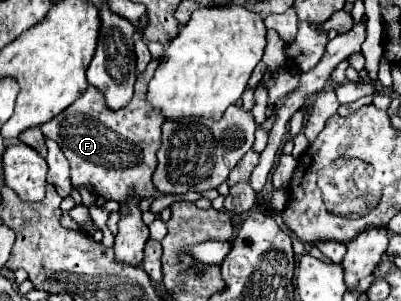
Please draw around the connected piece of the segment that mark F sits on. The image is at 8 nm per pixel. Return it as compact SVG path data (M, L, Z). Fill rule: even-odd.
M164 44L160 58L150 60L146 70L138 76L134 100L130 102L130 106L118 112L110 112L110 108L106 108L106 102L102 100L102 94L96 88L88 88L72 106L60 112L60 116L40 126L42 134L58 142L64 156L68 158L72 184L78 184L82 188L94 186L98 196L116 202L126 200L130 188L142 198L162 196L160 192L154 192L152 172L156 168L156 150L160 148L160 126L164 118L154 106L148 104L146 92L148 82L166 52L166 46L168 44Z

